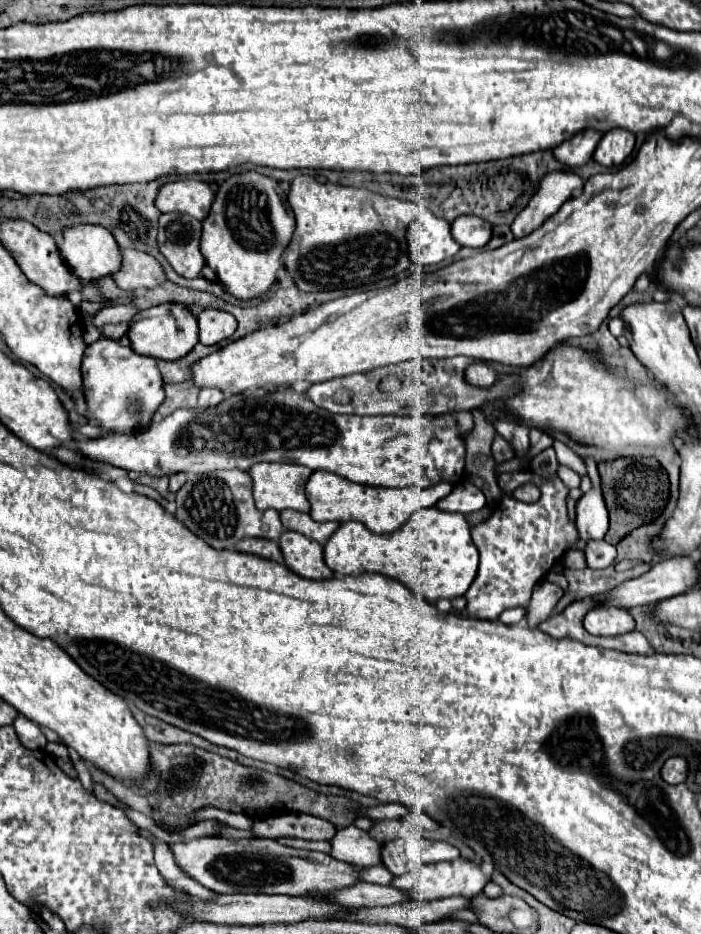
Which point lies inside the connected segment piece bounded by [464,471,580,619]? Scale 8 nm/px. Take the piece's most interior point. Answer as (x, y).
(519, 544)

